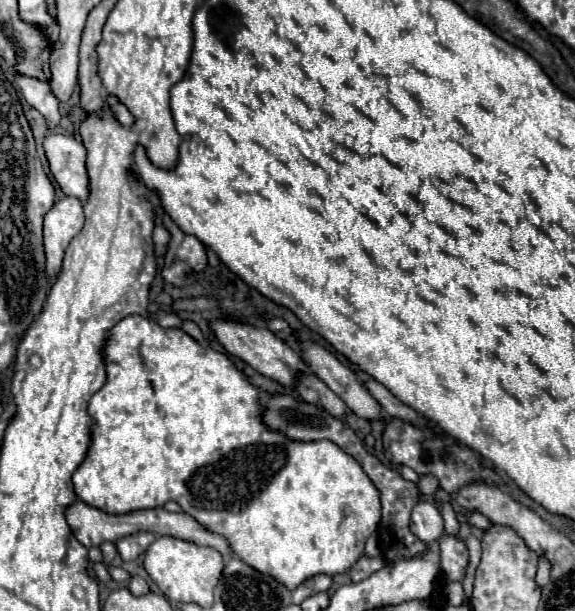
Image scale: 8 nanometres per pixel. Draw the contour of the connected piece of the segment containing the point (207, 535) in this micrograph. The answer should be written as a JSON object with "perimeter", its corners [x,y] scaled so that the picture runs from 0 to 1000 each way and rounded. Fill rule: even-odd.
{"perimeter":[[[144,820],[127,823],[123,830],[117,830],[117,856],[127,869],[127,876],[134,879],[137,889],[144,889],[148,895],[169,895],[179,885],[203,885],[217,876],[231,876],[242,869],[259,869],[270,876],[297,876],[297,879],[311,879],[322,885],[336,885],[343,892],[363,892],[370,899],[377,899],[384,908],[398,905],[398,889],[395,882],[388,882],[377,872],[367,872],[360,866],[353,866],[339,849],[332,849],[322,840],[294,840],[287,833],[245,833],[245,836],[228,836],[228,840],[214,840],[214,843],[190,843],[169,830],[158,830]]]}

